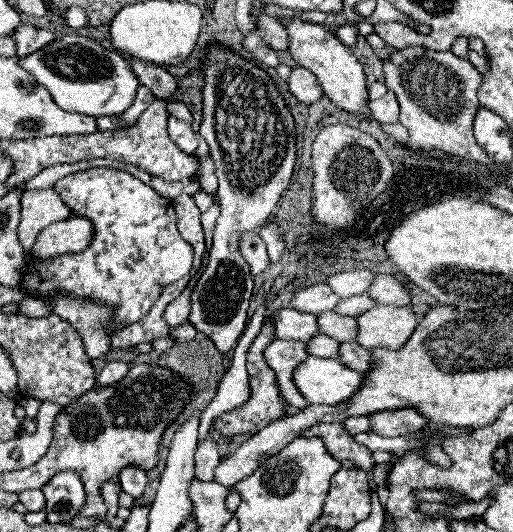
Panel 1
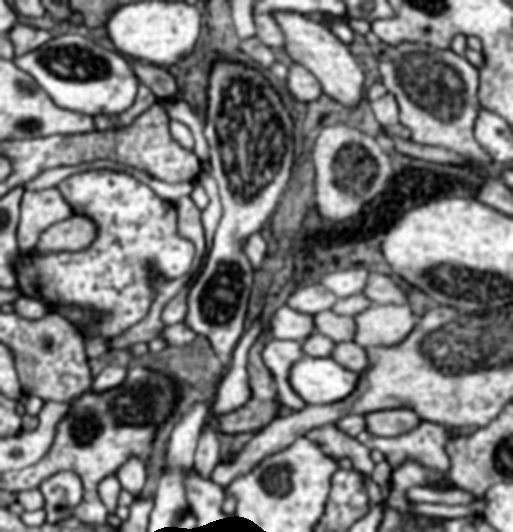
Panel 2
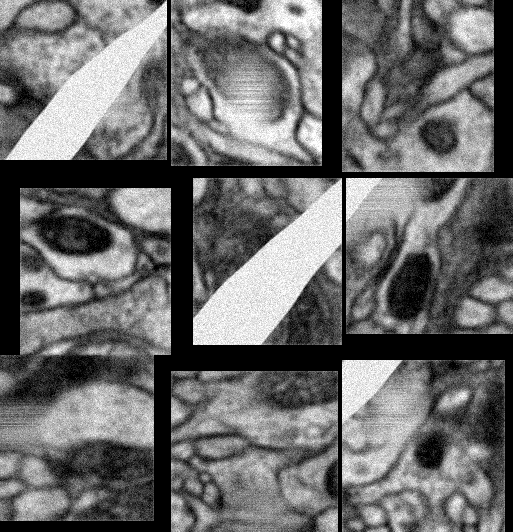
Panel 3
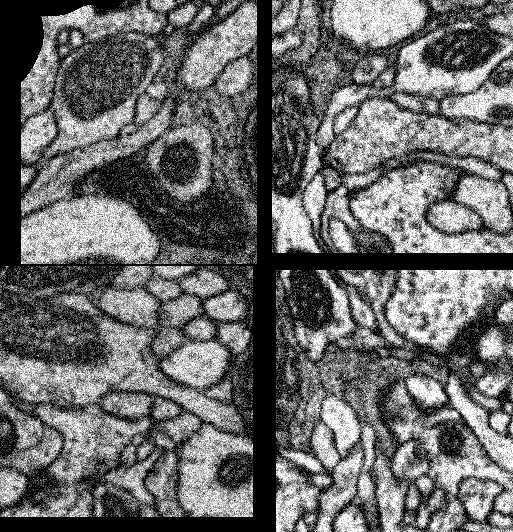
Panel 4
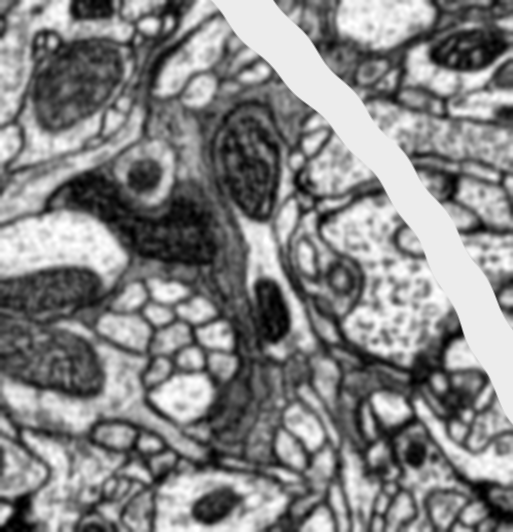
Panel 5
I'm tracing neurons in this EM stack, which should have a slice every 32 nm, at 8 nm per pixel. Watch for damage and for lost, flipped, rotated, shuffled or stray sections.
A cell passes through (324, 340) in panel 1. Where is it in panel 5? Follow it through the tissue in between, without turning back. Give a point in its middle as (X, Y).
(191, 358)

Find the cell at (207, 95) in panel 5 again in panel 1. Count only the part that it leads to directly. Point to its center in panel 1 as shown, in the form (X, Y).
(303, 84)

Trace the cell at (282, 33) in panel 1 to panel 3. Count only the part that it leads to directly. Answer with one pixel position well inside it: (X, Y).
(274, 185)

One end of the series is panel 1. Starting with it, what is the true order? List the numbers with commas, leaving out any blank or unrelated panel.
1, 2, 3, 4, 5

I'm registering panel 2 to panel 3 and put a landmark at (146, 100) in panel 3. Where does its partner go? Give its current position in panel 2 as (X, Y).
(141, 286)

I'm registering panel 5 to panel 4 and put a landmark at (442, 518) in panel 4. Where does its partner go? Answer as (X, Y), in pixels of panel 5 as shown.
(407, 527)

